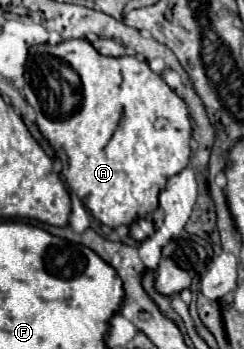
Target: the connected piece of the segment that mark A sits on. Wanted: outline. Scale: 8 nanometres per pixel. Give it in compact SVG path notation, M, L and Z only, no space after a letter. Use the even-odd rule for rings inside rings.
M69 39L57 45L35 45L31 47L31 53L35 55L31 57L33 69L31 81L25 87L25 99L37 113L39 131L49 139L57 158L63 161L63 175L71 191L97 221L111 229L131 225L135 219L153 213L159 207L157 197L167 179L183 171L189 163L191 117L185 101L149 69L151 59L145 59L143 55L141 61L127 55L105 57L85 39Z

